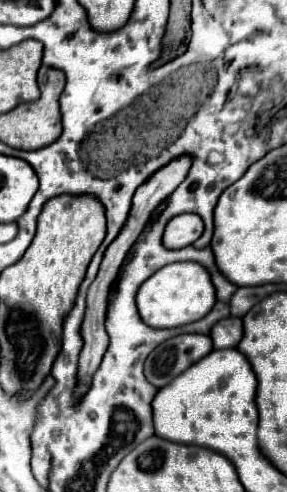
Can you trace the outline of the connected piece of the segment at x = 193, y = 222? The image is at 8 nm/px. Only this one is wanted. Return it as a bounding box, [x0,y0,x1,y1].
[163,213,203,249]

